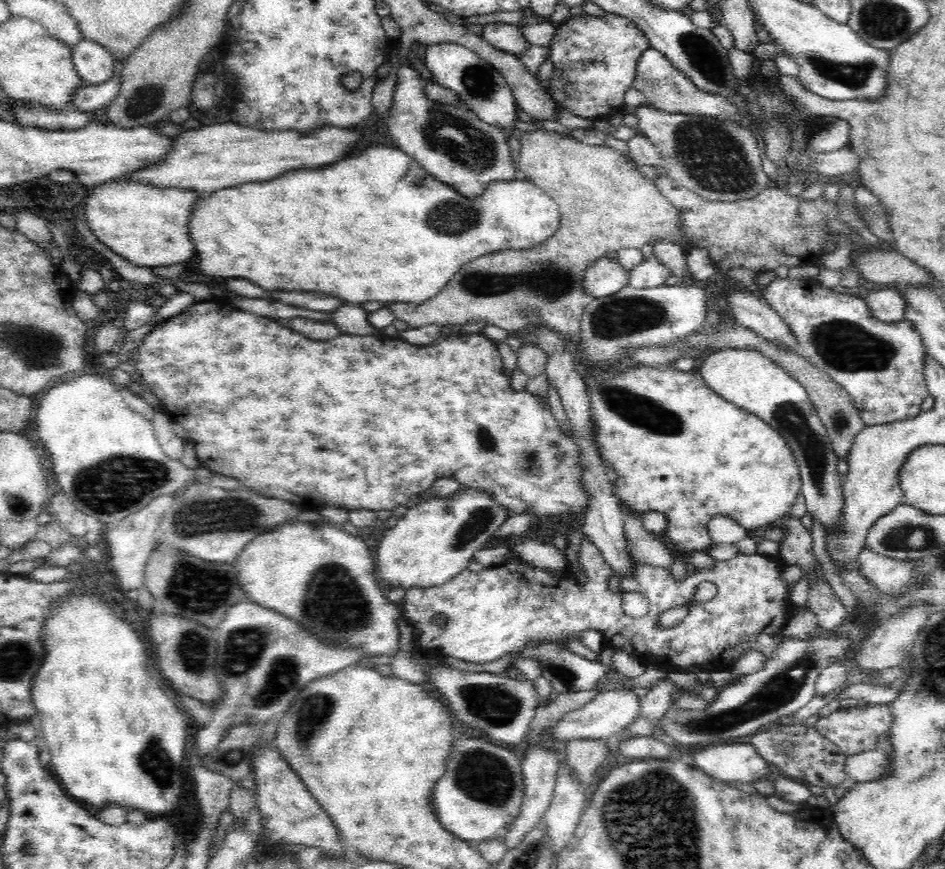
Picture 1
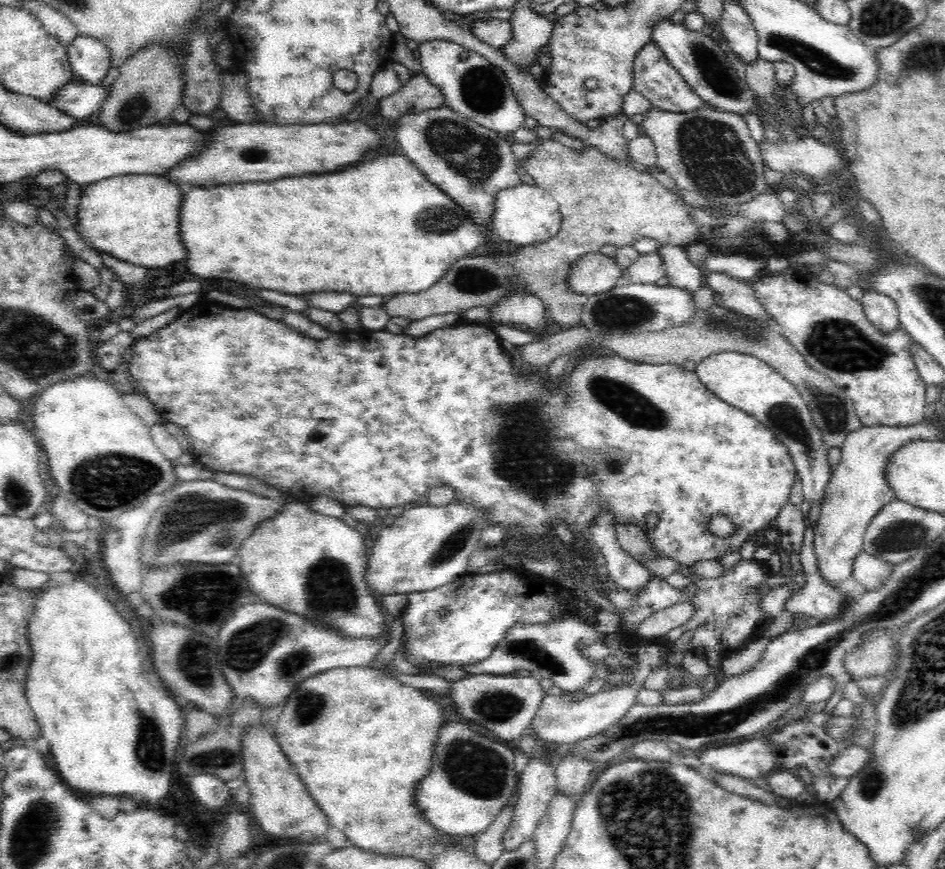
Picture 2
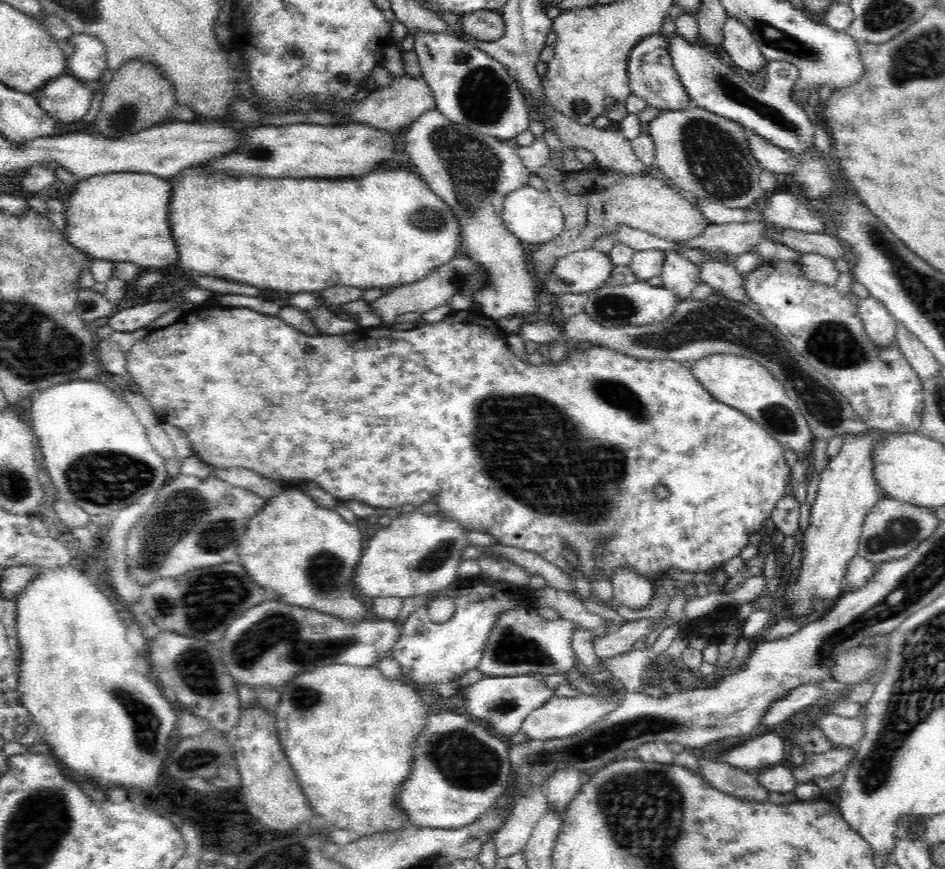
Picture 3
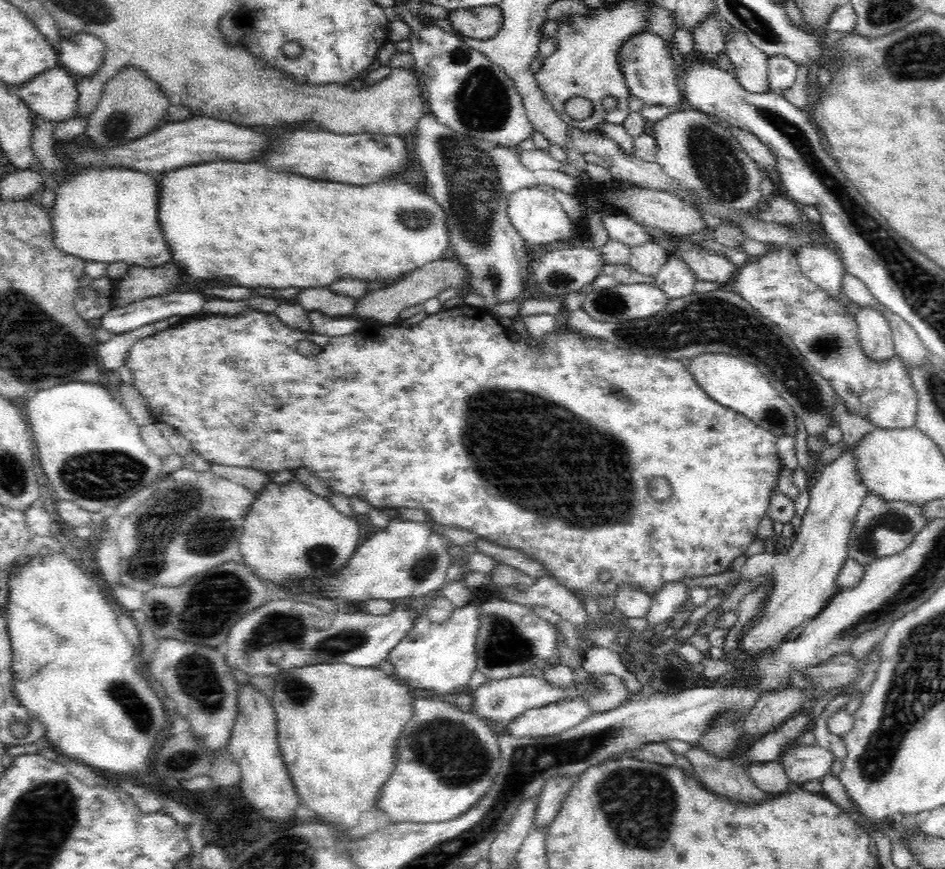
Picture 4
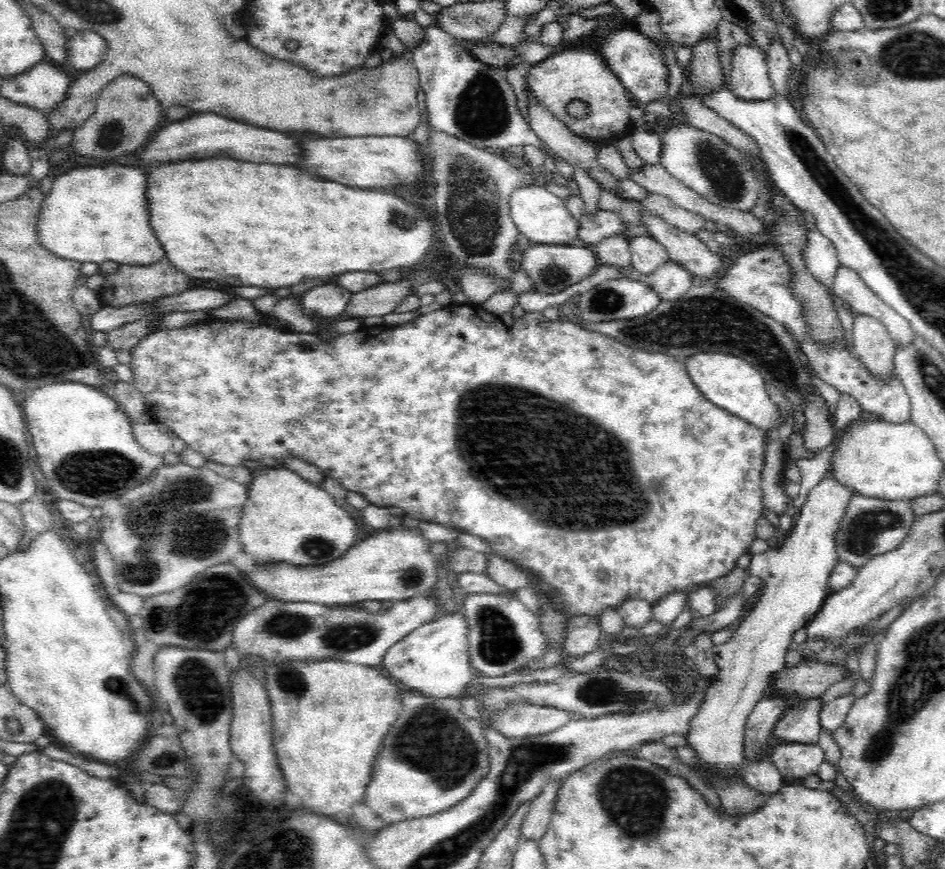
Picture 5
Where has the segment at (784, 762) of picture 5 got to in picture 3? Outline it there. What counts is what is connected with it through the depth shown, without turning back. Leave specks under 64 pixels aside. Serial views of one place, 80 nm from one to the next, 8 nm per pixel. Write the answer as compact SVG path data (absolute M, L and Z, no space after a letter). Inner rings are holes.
M844 746L840 749L820 752L820 754L810 754L804 756L805 763L801 766L793 766L791 772L794 773L796 782L806 784L814 780L821 780L834 773L845 773L854 760L853 746Z

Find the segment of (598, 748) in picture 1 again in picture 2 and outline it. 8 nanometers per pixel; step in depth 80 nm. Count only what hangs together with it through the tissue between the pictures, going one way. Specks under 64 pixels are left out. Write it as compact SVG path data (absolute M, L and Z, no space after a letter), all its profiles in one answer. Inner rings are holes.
M566 753L556 768L556 792L581 799L587 793L592 770L598 768L586 757L574 757Z

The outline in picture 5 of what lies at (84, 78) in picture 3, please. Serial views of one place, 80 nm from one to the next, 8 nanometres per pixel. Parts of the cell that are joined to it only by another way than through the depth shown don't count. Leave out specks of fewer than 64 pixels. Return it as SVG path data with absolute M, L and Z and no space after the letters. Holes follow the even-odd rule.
M84 30L69 33L66 49L68 64L86 73L99 66L108 50L108 44L98 33Z

